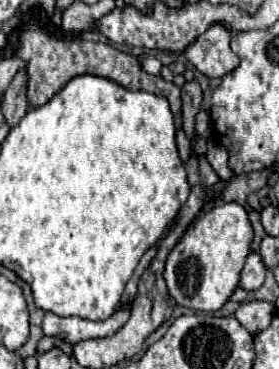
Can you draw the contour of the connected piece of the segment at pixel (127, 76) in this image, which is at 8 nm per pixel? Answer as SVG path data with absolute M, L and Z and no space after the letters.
M30 24L28 30L24 30L24 34L20 36L20 46L18 46L18 58L26 60L26 68L28 68L28 98L32 106L42 106L46 104L56 92L62 90L62 86L66 82L70 82L72 78L80 76L80 74L94 74L94 76L104 76L108 80L118 82L120 86L128 88L128 90L148 90L152 94L164 96L170 102L170 108L176 116L176 120L180 120L180 88L174 86L172 82L162 80L162 76L150 76L140 68L140 62L126 54L120 52L116 48L112 48L110 44L104 42L70 42L68 38L60 38L60 36L50 36L40 24Z

